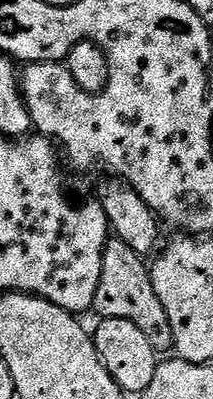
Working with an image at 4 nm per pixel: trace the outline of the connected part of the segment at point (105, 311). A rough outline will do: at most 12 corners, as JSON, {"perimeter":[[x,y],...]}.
{"perimeter":[[116,237],[105,245],[92,310],[139,325],[158,353],[171,321],[146,260]]}

